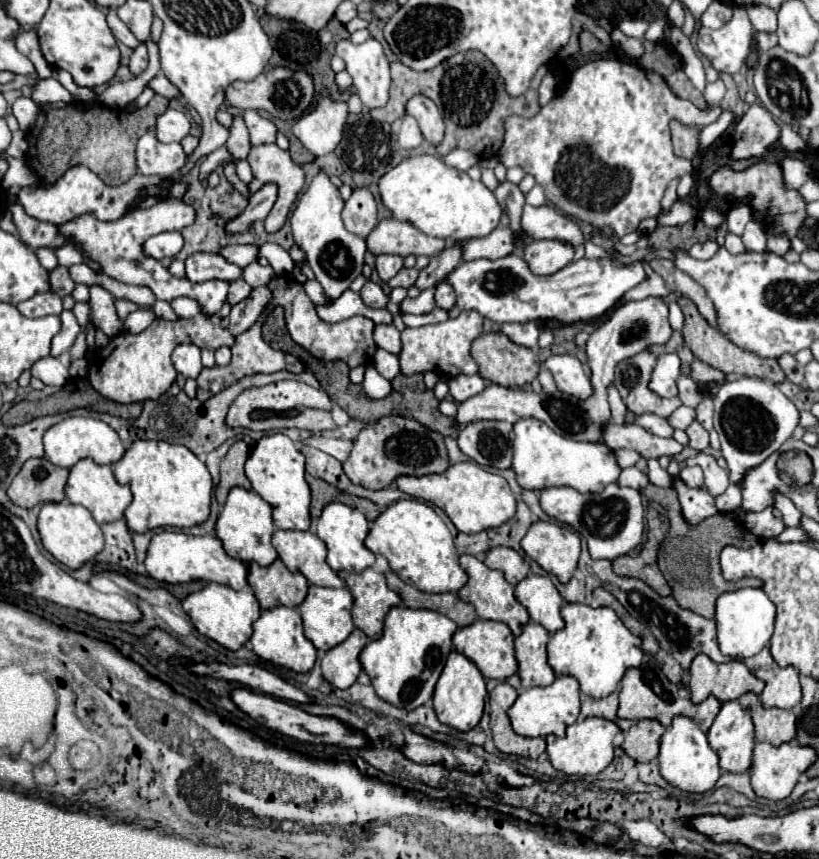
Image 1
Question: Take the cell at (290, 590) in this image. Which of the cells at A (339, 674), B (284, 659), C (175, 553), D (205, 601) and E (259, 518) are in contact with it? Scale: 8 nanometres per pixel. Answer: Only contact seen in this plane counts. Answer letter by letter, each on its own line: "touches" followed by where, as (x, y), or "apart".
A: apart
B: touches (280, 604)
C: touches (246, 576)
D: touches (255, 597)
E: touches (262, 565)

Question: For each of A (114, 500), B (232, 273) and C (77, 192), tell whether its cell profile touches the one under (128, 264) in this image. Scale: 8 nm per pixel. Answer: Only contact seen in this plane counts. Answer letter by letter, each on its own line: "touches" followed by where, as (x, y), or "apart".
A: apart
B: touches (206, 280)
C: touches (95, 217)

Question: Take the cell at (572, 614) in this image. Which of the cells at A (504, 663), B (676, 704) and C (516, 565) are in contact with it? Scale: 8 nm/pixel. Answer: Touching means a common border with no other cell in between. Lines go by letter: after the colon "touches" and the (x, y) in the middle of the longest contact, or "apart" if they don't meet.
A: apart
B: touches (626, 670)
C: apart

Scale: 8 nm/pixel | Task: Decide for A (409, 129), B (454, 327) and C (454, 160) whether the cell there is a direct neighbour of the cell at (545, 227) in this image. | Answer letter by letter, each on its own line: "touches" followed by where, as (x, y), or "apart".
A: apart
B: apart
C: apart

